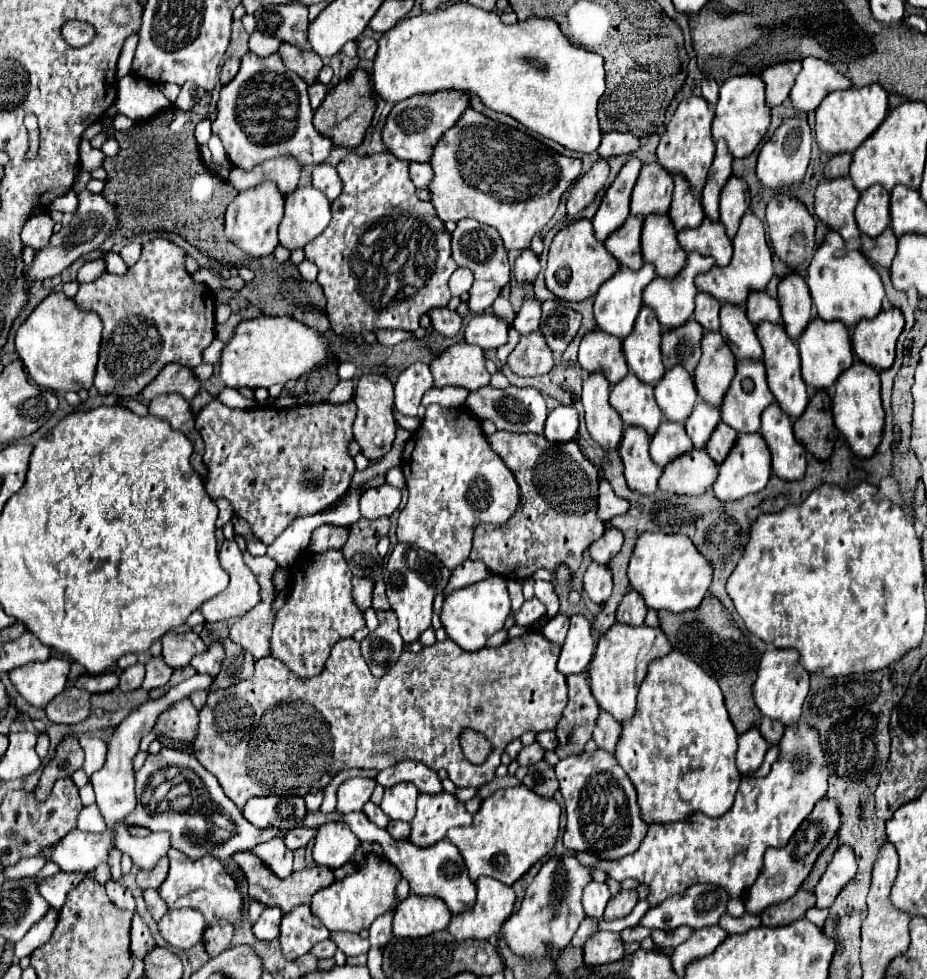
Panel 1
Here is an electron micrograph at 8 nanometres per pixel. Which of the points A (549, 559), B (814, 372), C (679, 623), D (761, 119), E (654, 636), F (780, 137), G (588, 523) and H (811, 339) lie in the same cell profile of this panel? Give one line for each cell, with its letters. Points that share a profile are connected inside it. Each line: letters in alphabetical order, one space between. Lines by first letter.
A G
B H
C
D
E
F

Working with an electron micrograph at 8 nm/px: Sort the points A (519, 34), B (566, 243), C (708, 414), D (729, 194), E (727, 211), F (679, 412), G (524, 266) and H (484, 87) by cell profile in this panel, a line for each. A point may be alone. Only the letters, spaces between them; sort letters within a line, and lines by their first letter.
A H
B
C
D E
F
G

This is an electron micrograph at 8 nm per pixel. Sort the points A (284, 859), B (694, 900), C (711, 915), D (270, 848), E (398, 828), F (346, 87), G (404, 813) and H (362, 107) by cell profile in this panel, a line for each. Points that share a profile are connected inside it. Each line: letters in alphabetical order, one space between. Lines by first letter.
A D
B C
E
F H
G

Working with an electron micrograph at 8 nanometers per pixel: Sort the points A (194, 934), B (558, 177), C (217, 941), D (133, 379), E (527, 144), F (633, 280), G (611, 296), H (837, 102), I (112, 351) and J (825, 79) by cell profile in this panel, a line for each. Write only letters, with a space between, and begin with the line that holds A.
A
B E
C
D I
F G
H
J

